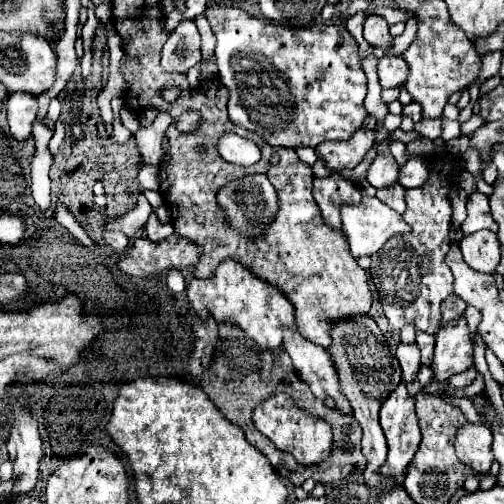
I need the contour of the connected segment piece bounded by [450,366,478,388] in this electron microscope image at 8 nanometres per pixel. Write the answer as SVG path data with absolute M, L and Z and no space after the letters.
M472 366L472 368L468 368L468 370L464 370L464 372L456 374L456 376L452 376L450 378L450 384L452 386L458 386L458 388L464 388L464 386L468 386L476 378L476 374L478 374L478 370Z

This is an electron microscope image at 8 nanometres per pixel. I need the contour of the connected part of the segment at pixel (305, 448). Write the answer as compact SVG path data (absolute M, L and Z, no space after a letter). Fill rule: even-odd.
M274 394L270 400L262 402L262 406L256 406L254 424L264 436L268 436L272 440L272 444L276 448L290 452L304 466L316 464L316 462L328 458L328 454L330 454L330 448L332 448L330 426L316 416L304 414L300 408L294 406L294 400L286 394Z

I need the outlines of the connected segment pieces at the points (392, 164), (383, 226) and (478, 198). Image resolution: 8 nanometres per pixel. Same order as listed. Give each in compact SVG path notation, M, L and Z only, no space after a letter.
M384 154L384 156L376 156L370 170L368 170L368 176L366 180L374 186L374 188L386 188L386 186L392 186L398 178L398 170L400 166L396 164L394 156L392 154Z
M364 196L360 206L344 206L340 212L342 212L342 232L346 236L350 254L354 258L372 256L392 236L396 236L396 234L408 234L410 232L410 226L402 220L402 216L398 212L394 212L390 206L386 206L384 202L380 202L376 196Z
M478 190L472 192L466 200L466 208L468 208L468 216L460 226L460 230L464 234L474 234L478 230L496 232L496 220L492 218L492 214L488 210L488 198L484 194L480 194Z

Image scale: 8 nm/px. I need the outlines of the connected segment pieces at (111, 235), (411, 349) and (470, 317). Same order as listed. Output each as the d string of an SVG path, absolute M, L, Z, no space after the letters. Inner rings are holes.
M104 232L104 242L110 246L110 248L114 248L116 252L124 252L126 250L126 246L128 246L128 236L124 234L124 232Z
M398 344L398 350L396 350L396 358L402 366L402 380L406 384L414 382L416 376L418 376L418 370L420 370L420 352L416 348L416 344Z
M467 306L465 310L465 316L468 322L470 339L473 341L477 326L481 320L481 312L473 306Z

